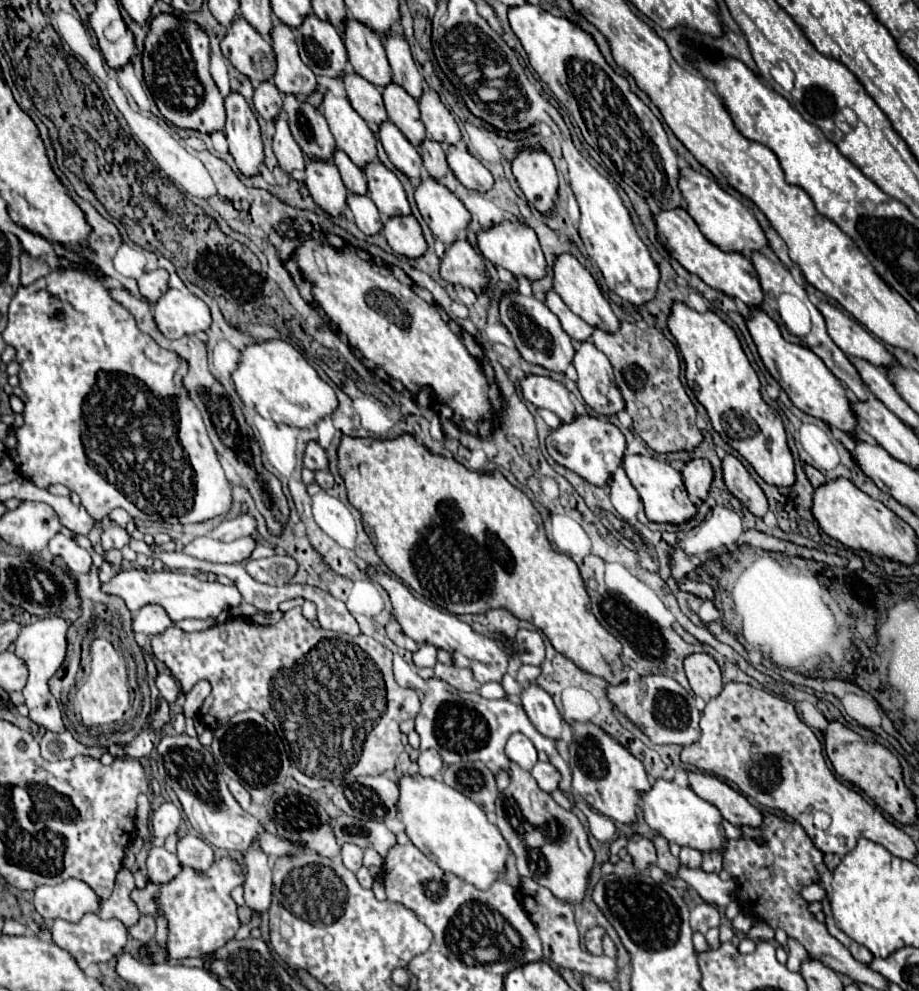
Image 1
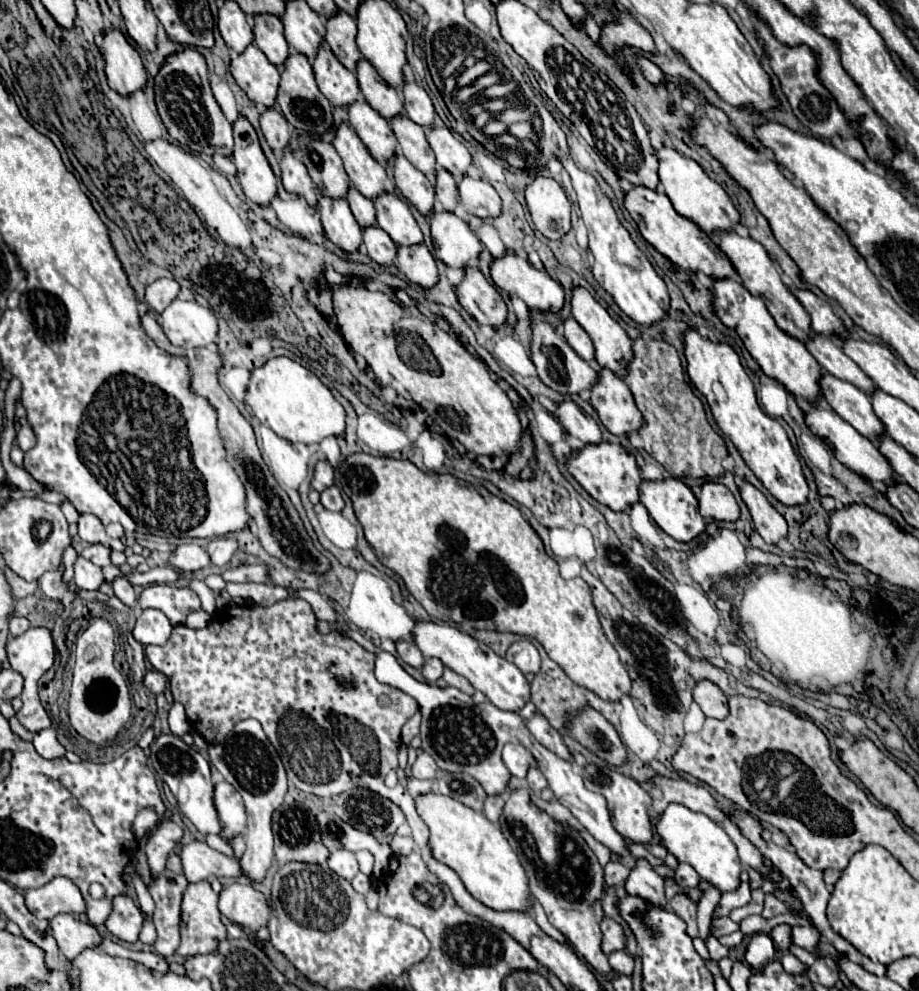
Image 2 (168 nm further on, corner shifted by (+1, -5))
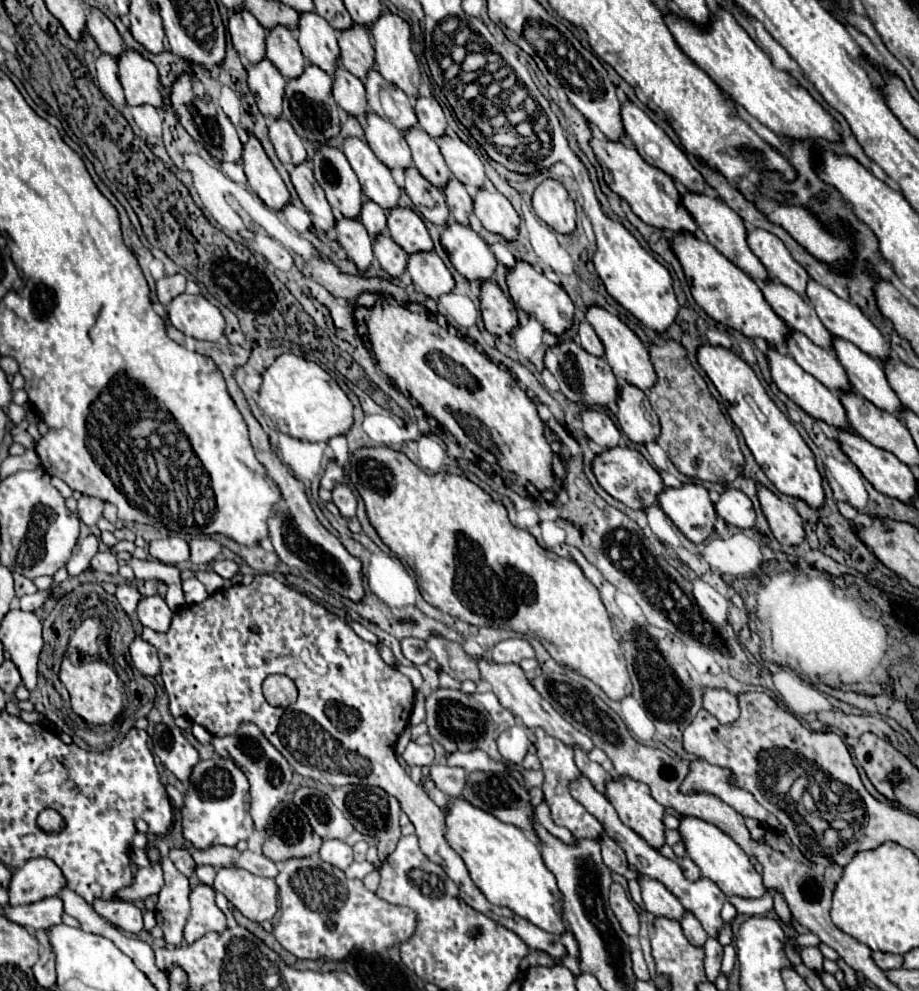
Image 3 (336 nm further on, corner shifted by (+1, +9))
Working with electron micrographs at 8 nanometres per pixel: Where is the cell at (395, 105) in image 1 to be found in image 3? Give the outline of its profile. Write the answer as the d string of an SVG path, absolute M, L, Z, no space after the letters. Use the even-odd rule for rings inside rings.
M410 126L404 132L404 138L412 150L414 166L420 170L420 174L430 180L434 186L444 188L446 180L450 176L446 162L440 154L440 148L432 136L428 136L420 126Z

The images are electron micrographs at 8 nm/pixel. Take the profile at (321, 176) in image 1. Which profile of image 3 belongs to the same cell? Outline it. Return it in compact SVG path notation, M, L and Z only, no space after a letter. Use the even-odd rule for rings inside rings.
M338 216L336 218L336 238L346 254L354 260L360 272L366 272L372 266L372 238L366 232L364 224L358 218Z

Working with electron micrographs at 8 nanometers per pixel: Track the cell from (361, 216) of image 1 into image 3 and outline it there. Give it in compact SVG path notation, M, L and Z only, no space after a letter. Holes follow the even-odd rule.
M382 232L374 238L374 256L378 258L380 266L392 276L398 278L406 272L406 252L392 240L390 234Z

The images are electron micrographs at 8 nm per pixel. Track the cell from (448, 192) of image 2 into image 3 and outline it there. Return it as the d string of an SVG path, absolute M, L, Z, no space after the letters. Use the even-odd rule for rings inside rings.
M452 176L444 188L444 194L446 194L446 204L448 204L452 220L468 224L468 214L472 210L472 198L466 192L464 184L460 180L454 180Z

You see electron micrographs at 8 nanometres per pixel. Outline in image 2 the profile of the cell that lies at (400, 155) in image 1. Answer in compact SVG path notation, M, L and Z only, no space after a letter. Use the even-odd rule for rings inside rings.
M402 154L394 158L394 180L402 196L418 208L420 214L432 216L434 214L434 186L432 182L418 172Z

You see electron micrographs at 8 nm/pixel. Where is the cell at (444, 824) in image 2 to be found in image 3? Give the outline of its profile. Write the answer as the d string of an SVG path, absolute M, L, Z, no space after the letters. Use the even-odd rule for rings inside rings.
M464 798L450 800L448 812L444 814L444 824L446 842L460 854L470 878L492 904L506 906L548 932L564 932L566 922L560 916L562 894L558 892L554 874L544 866L536 842L532 842L514 824L500 822L496 816L476 808Z

